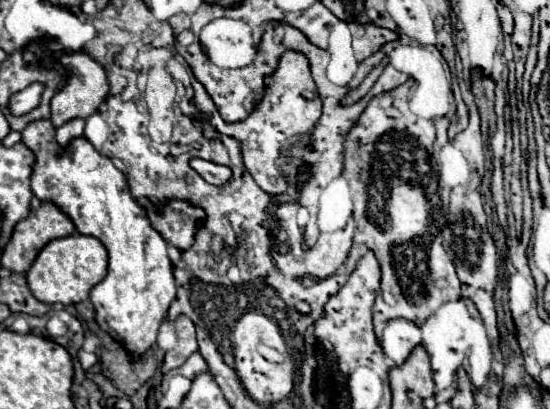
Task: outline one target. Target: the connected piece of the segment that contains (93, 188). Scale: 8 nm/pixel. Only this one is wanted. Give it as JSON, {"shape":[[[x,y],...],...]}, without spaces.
{"shape":[[[31,121],[21,131],[23,143],[35,153],[35,171],[31,177],[31,191],[39,201],[51,201],[57,205],[75,225],[77,233],[99,239],[109,253],[107,277],[91,289],[91,303],[97,311],[97,323],[113,339],[123,341],[125,349],[135,357],[145,353],[157,339],[159,325],[163,323],[171,301],[175,299],[173,263],[167,255],[165,239],[151,227],[147,211],[131,197],[129,183],[123,171],[119,171],[109,157],[101,155],[85,137],[75,137],[67,147],[61,147],[55,139],[55,127],[49,121]]]}

